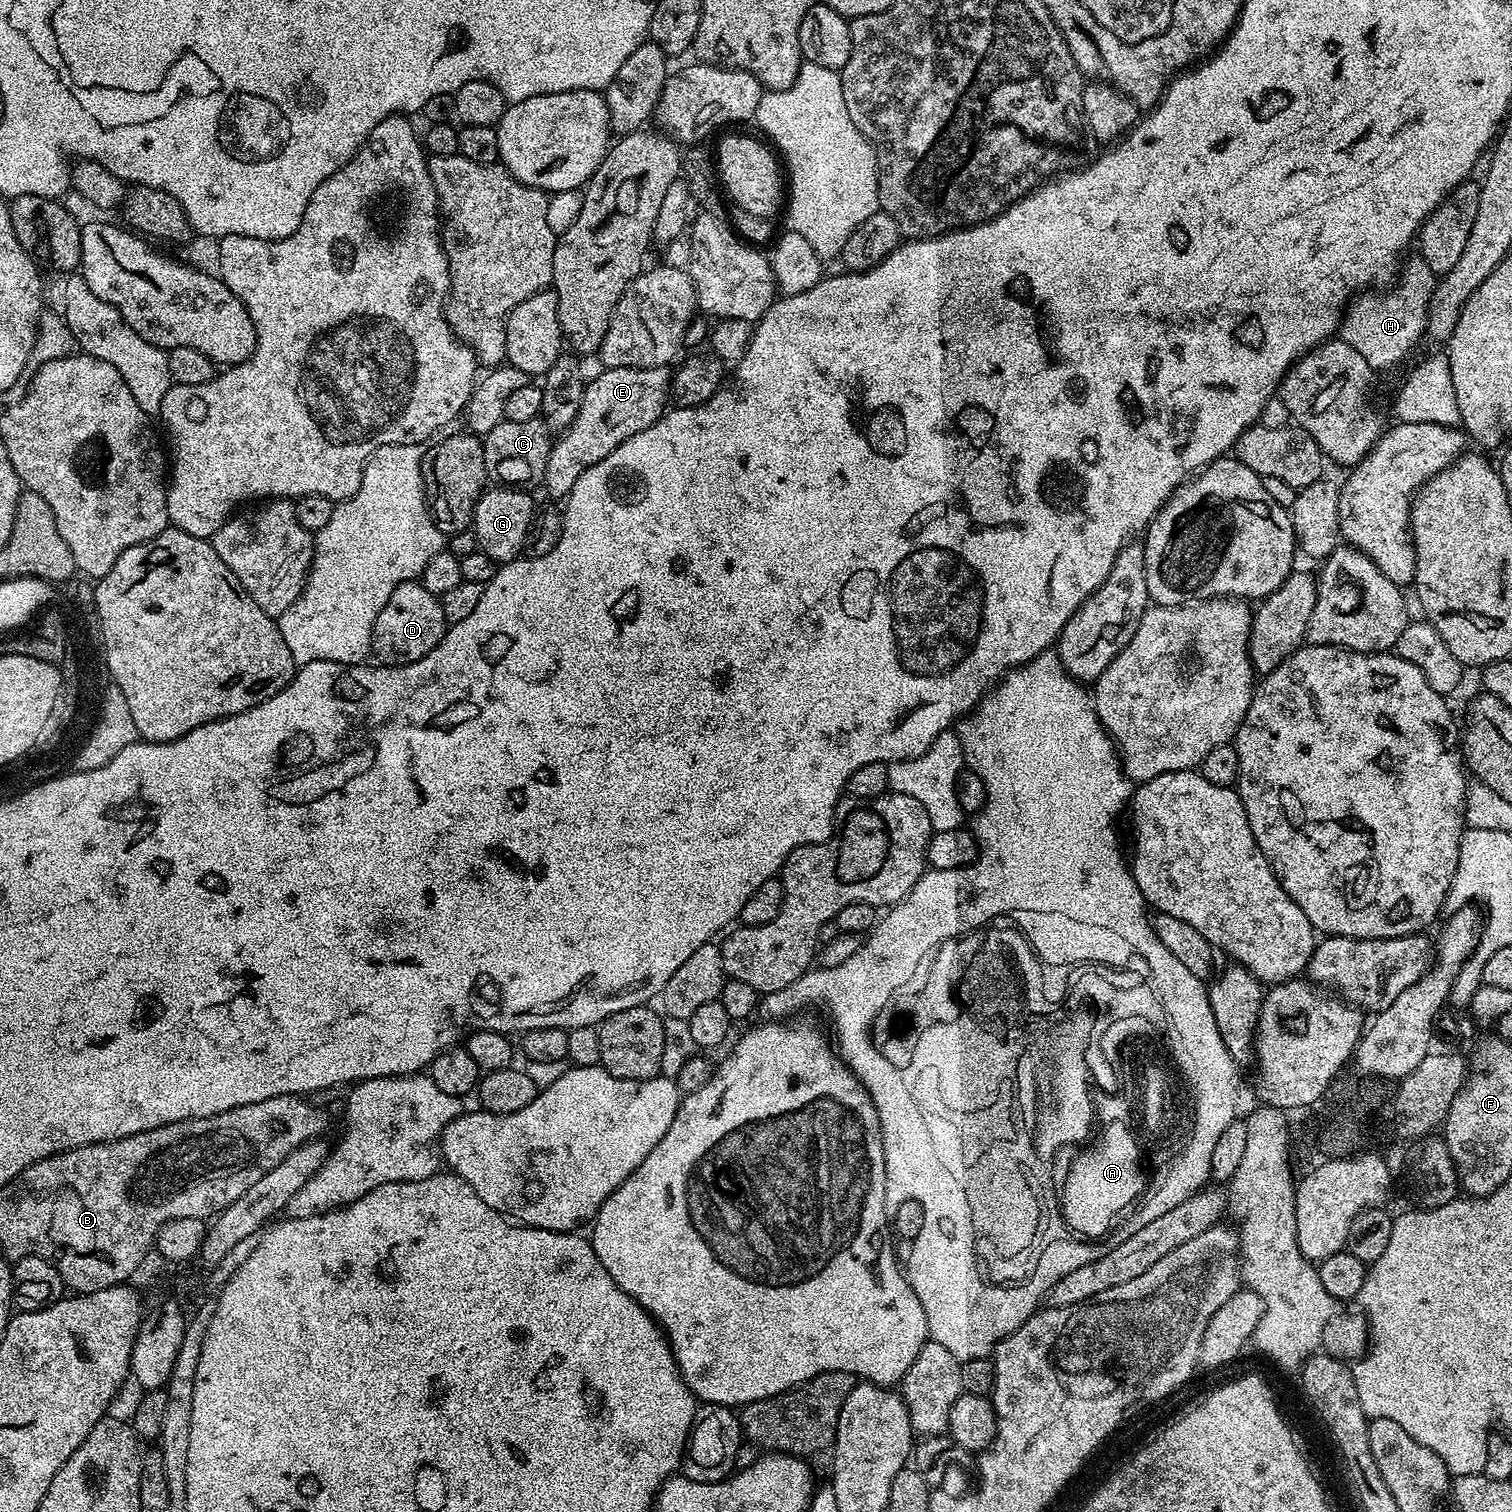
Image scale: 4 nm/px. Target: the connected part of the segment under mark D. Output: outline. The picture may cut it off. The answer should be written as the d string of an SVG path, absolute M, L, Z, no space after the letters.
M403 580L390 594L386 606L382 606L378 618L374 618L372 631L371 655L377 656L379 663L384 666L409 664L434 650L444 637L446 625L440 597L430 594L426 586L419 580Z

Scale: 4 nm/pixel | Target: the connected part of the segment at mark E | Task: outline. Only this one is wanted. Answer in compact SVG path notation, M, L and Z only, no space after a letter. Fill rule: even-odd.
M605 368L584 387L581 406L572 425L555 437L548 449L542 488L552 496L567 497L574 482L590 466L602 462L622 442L654 426L670 404L672 372L659 368Z

